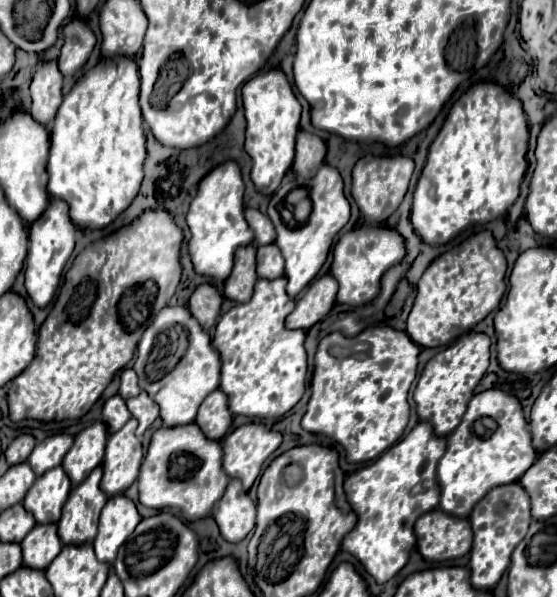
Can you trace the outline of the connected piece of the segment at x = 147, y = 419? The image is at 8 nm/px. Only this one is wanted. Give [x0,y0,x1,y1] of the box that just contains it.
[127,391,159,437]

